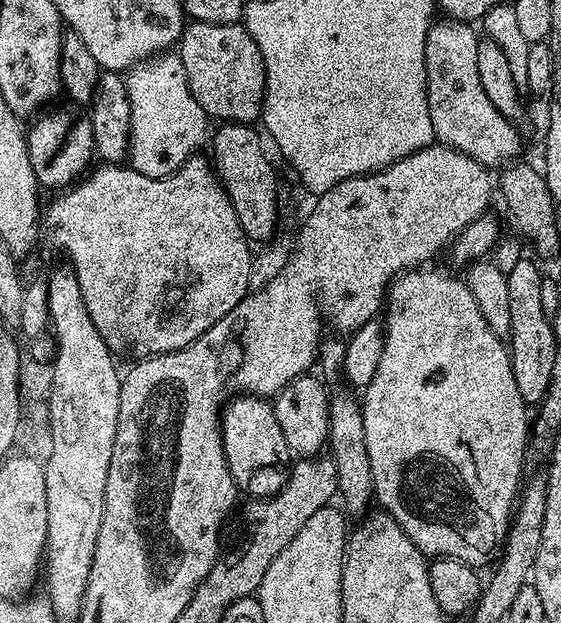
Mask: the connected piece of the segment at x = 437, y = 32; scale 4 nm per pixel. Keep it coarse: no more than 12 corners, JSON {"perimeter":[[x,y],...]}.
{"perimeter":[[447,17],[426,37],[437,144],[500,169],[520,151],[478,81],[478,35]]}

